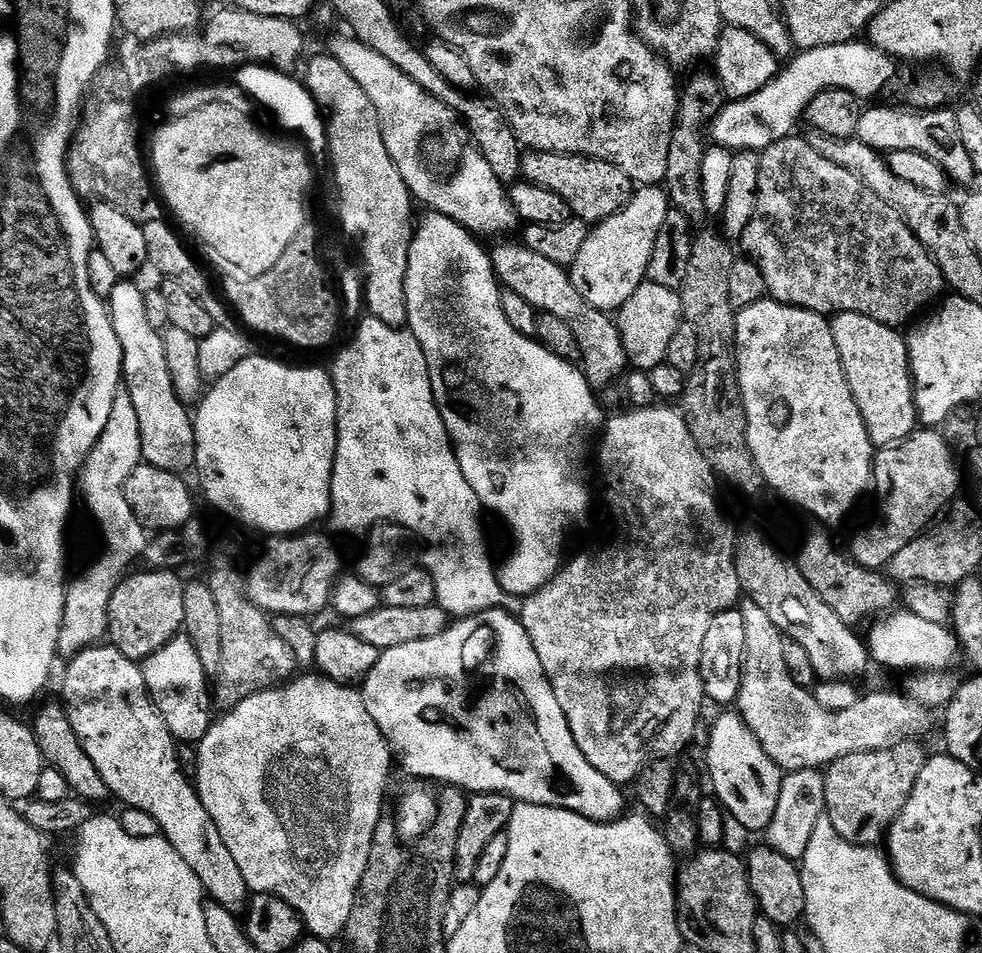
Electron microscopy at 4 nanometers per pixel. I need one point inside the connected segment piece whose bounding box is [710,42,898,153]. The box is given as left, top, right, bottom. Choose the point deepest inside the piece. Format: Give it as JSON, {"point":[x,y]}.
{"point":[752,124]}

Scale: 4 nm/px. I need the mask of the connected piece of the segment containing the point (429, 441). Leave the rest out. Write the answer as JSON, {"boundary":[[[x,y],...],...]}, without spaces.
{"boundary":[[[370,315],[363,317],[360,329],[352,340],[349,348],[340,352],[340,357],[330,367],[332,385],[336,391],[336,458],[334,470],[332,471],[332,507],[327,517],[326,525],[329,533],[337,532],[340,536],[360,536],[371,533],[381,526],[395,526],[407,530],[413,537],[425,540],[428,545],[421,554],[419,563],[425,572],[429,572],[436,583],[436,603],[452,618],[463,618],[473,616],[479,612],[485,612],[491,608],[500,608],[504,612],[519,613],[522,603],[521,597],[512,596],[506,590],[502,590],[494,560],[488,557],[488,544],[484,541],[484,516],[485,509],[480,503],[478,494],[474,494],[474,486],[466,482],[462,472],[462,466],[456,457],[456,450],[452,446],[452,439],[448,437],[446,426],[442,422],[442,414],[436,405],[434,390],[430,382],[430,374],[426,371],[426,361],[420,352],[416,341],[412,339],[407,331],[386,326],[386,322],[378,322],[378,318]]]}

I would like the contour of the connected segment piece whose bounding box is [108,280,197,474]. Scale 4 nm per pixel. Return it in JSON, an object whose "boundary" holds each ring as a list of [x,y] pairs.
{"boundary":[[[132,280],[117,281],[114,290],[108,297],[109,316],[114,326],[115,337],[122,346],[123,370],[121,381],[124,391],[134,406],[138,417],[139,433],[142,439],[143,461],[150,464],[155,471],[174,472],[184,474],[196,465],[196,428],[189,407],[177,395],[173,380],[170,378],[168,366],[168,353],[165,337],[150,326],[145,306],[145,291],[138,288]]]}

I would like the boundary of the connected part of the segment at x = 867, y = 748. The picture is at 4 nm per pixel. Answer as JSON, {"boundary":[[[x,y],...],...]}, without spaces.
{"boundary":[[[745,599],[738,610],[742,614],[748,646],[735,707],[754,738],[762,742],[762,750],[766,750],[785,773],[807,768],[824,770],[838,758],[846,758],[846,754],[886,750],[896,744],[915,741],[920,738],[916,736],[924,736],[931,730],[933,713],[899,691],[861,695],[854,706],[841,712],[819,708],[815,695],[796,685],[790,674],[784,657],[786,637],[770,622],[766,610],[750,599]]]}

